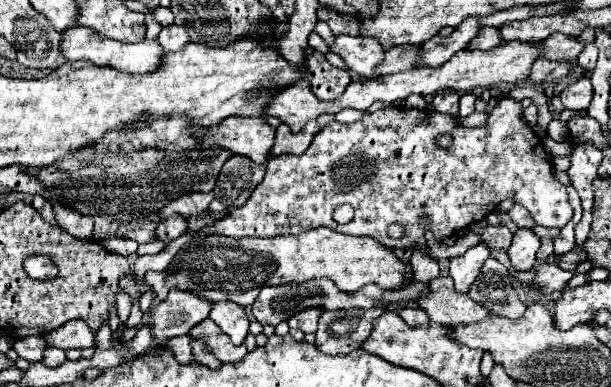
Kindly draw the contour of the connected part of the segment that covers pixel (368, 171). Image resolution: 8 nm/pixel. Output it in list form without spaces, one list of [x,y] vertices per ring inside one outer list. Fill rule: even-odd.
[[[502,99],[488,117],[488,127],[464,127],[458,123],[454,115],[444,115],[436,111],[420,111],[408,107],[392,107],[378,109],[368,113],[364,119],[356,123],[328,123],[310,143],[310,149],[298,157],[282,155],[270,157],[266,163],[266,177],[254,189],[246,205],[230,209],[230,213],[212,223],[210,227],[202,227],[194,233],[192,241],[200,241],[208,237],[208,233],[224,235],[224,237],[278,237],[278,235],[298,235],[302,231],[328,227],[332,231],[342,231],[348,235],[368,235],[382,245],[396,249],[408,247],[418,249],[424,255],[430,255],[428,243],[424,237],[424,229],[418,225],[420,215],[428,215],[432,221],[432,233],[436,241],[444,241],[446,237],[458,233],[460,229],[474,225],[476,221],[490,215],[500,201],[512,199],[526,207],[536,225],[542,227],[564,227],[572,219],[572,207],[568,205],[568,193],[560,181],[554,177],[552,157],[544,151],[540,137],[532,127],[526,125],[522,117],[520,103],[512,99]],[[442,133],[452,135],[452,145],[448,149],[436,147],[434,139]],[[350,203],[354,207],[354,219],[346,225],[334,221],[332,213],[338,205]],[[390,223],[402,223],[406,227],[406,235],[402,239],[392,239],[386,233]]]

